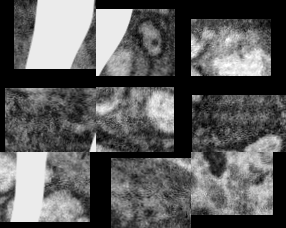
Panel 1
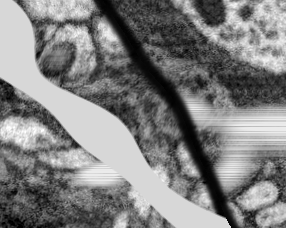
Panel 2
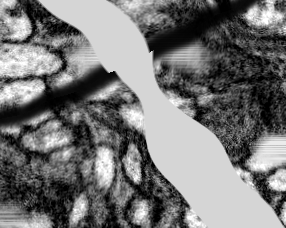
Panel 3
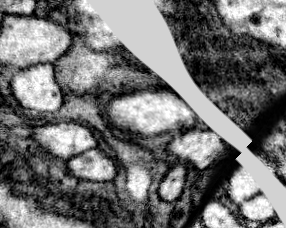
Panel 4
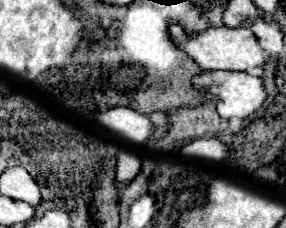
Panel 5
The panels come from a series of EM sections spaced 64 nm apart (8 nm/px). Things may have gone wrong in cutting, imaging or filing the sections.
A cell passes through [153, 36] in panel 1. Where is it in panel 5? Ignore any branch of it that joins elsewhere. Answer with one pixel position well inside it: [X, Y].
[127, 164]

